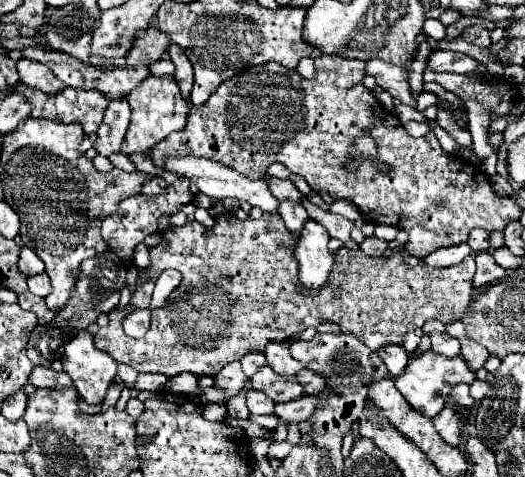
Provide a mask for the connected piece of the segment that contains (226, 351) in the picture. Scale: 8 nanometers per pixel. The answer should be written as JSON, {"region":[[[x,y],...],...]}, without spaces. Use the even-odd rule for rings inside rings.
{"region":[[[225,212],[221,216],[215,218],[215,228],[213,230],[205,230],[199,222],[185,222],[183,226],[175,226],[171,230],[167,230],[163,234],[163,240],[161,244],[157,244],[155,248],[149,250],[149,258],[151,258],[151,268],[141,272],[139,274],[139,282],[137,282],[137,290],[135,290],[135,296],[131,298],[129,306],[125,310],[113,310],[109,314],[109,326],[105,328],[99,328],[97,336],[95,336],[95,346],[103,352],[107,352],[115,362],[123,362],[123,364],[129,364],[131,368],[135,368],[137,372],[159,372],[159,374],[165,374],[167,378],[171,376],[177,376],[181,372],[191,372],[195,376],[215,376],[223,366],[227,366],[229,362],[235,362],[235,360],[241,360],[245,354],[249,352],[263,352],[267,342],[285,342],[289,338],[295,338],[299,336],[305,328],[309,326],[319,326],[321,322],[337,322],[341,326],[341,332],[349,332],[353,336],[357,336],[367,348],[371,348],[373,352],[377,352],[379,348],[387,346],[387,344],[401,344],[403,342],[403,336],[409,332],[409,330],[415,330],[415,328],[421,328],[427,320],[441,320],[443,324],[451,322],[451,320],[461,320],[463,314],[467,312],[467,306],[473,298],[473,274],[475,274],[475,260],[473,256],[467,256],[461,264],[457,266],[451,266],[451,268],[441,268],[441,270],[435,270],[435,268],[429,268],[429,266],[409,266],[403,262],[403,256],[399,252],[395,252],[389,260],[387,258],[371,258],[371,256],[365,256],[361,250],[357,252],[349,252],[347,248],[341,248],[337,252],[333,252],[335,256],[335,263],[333,270],[330,273],[329,279],[326,284],[312,296],[309,294],[303,294],[303,290],[299,290],[299,278],[295,278],[295,270],[299,270],[299,266],[295,266],[295,256],[291,254],[291,250],[295,250],[295,236],[287,230],[283,220],[278,213],[264,212],[263,216],[259,220],[253,220],[253,218],[247,218],[241,220],[233,214],[233,212]],[[165,268],[177,268],[181,274],[183,274],[183,282],[181,286],[173,292],[173,298],[167,302],[165,308],[159,308],[159,310],[153,310],[151,308],[151,292],[153,292],[153,286],[155,286],[155,280],[159,278],[159,274],[165,270]],[[135,308],[149,308],[151,310],[151,328],[149,332],[143,336],[143,338],[129,338],[125,334],[121,334],[121,322],[127,314],[131,314]]]}

